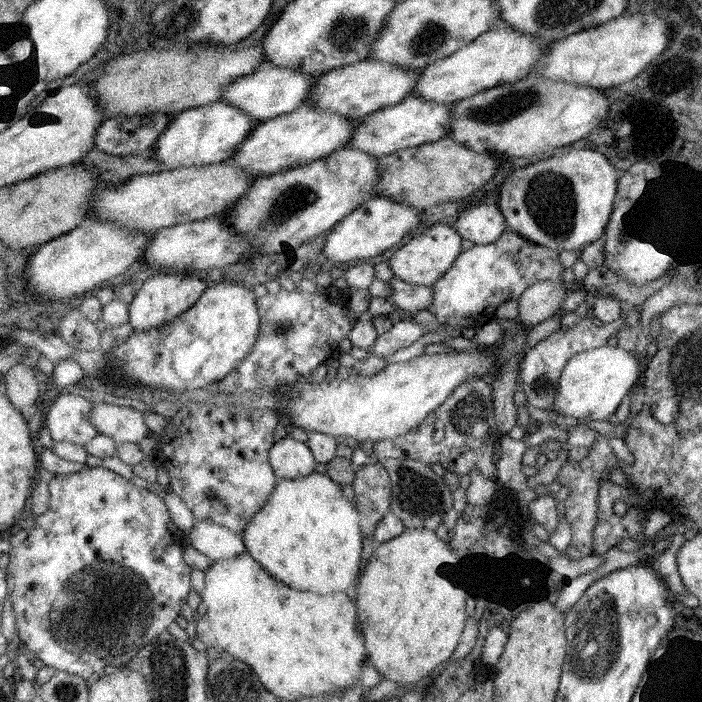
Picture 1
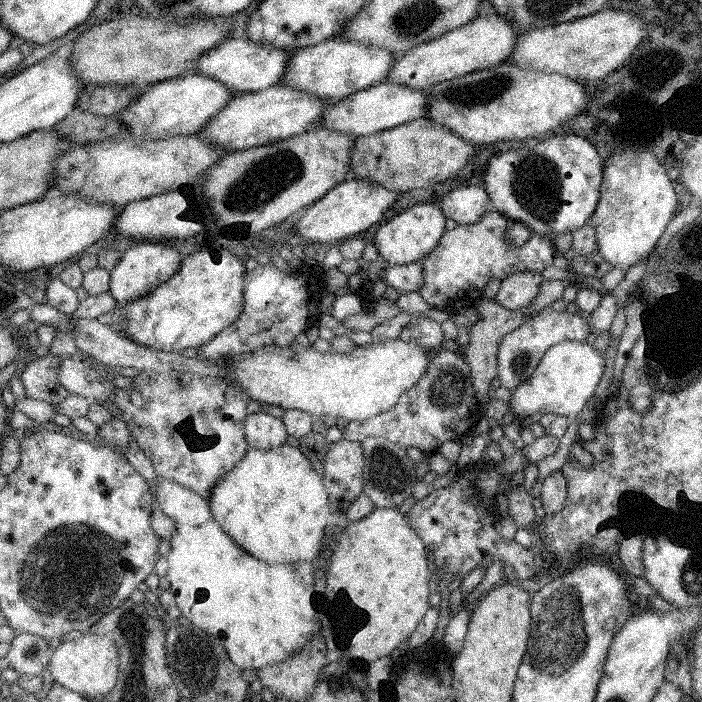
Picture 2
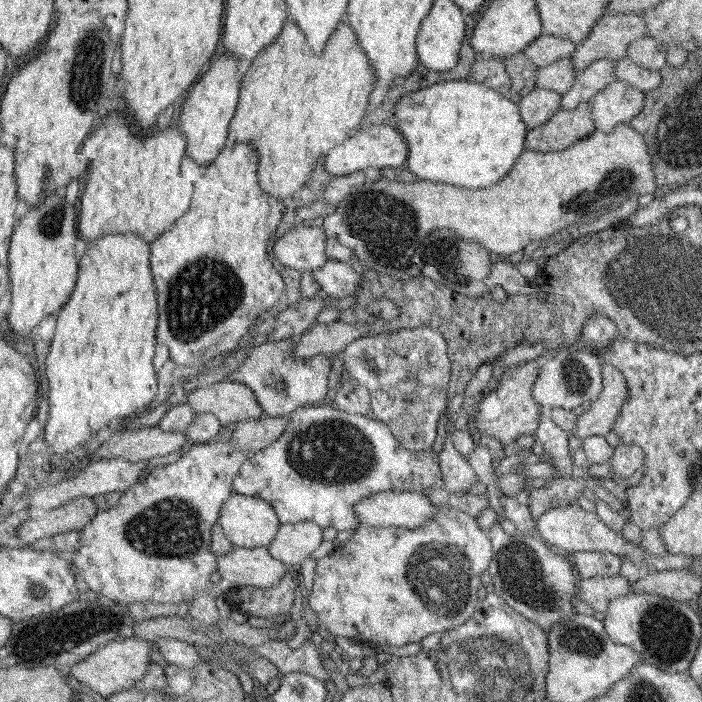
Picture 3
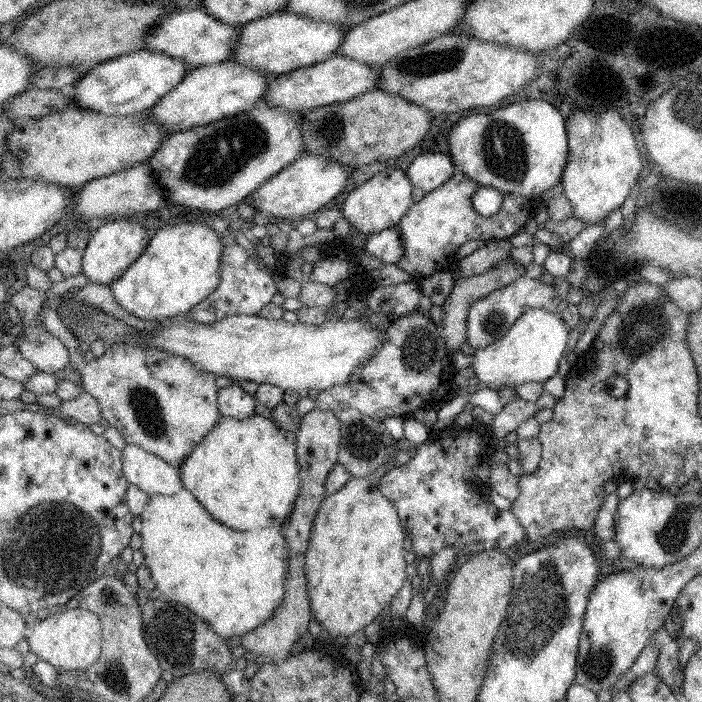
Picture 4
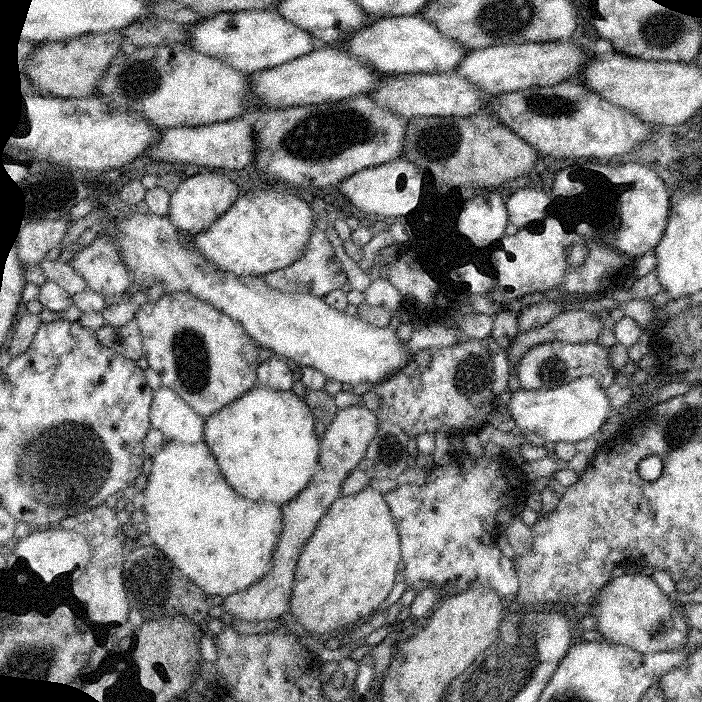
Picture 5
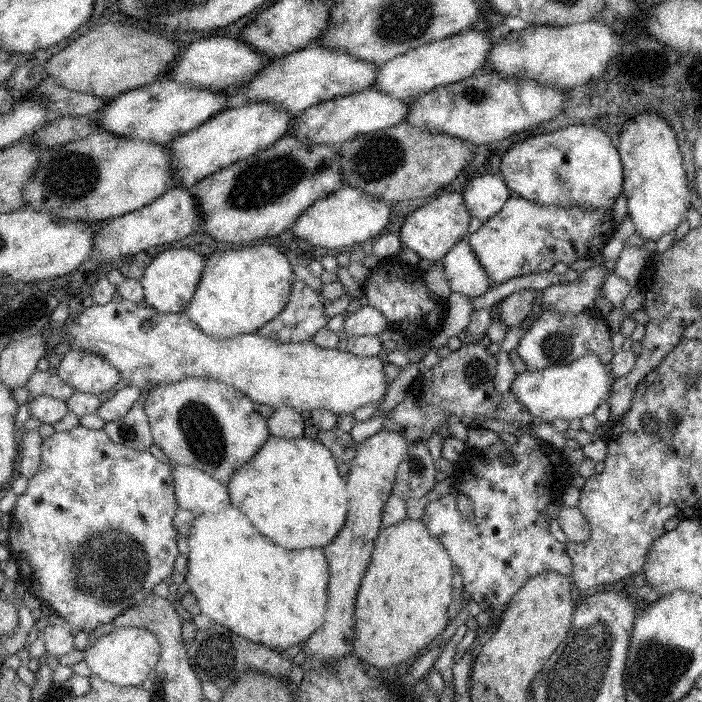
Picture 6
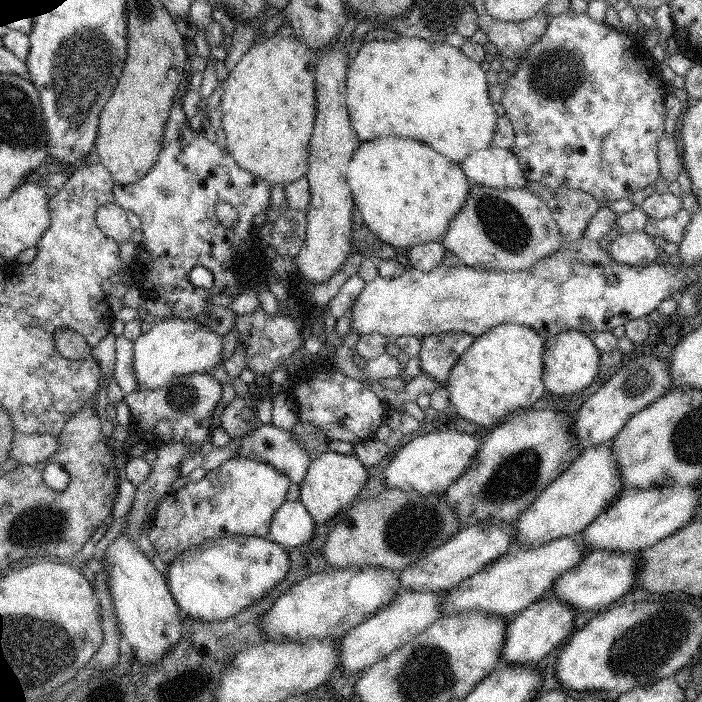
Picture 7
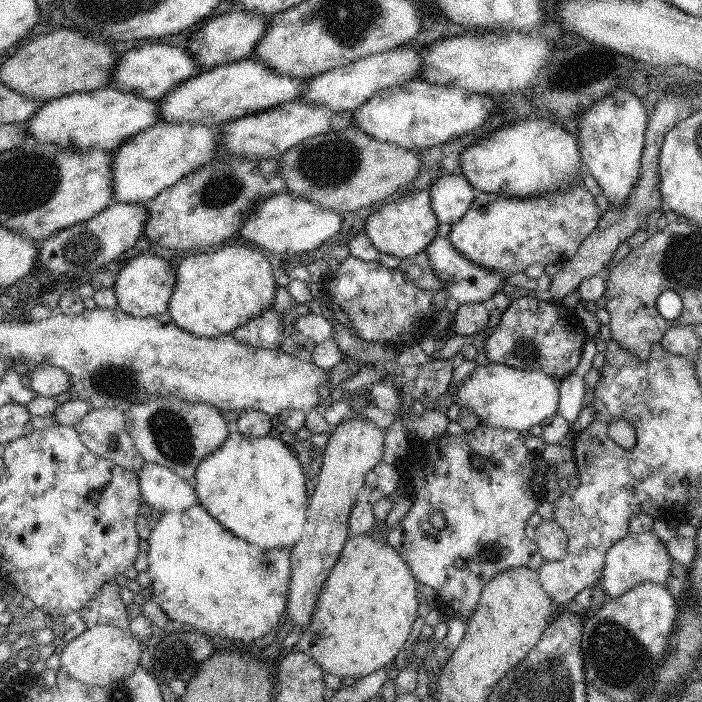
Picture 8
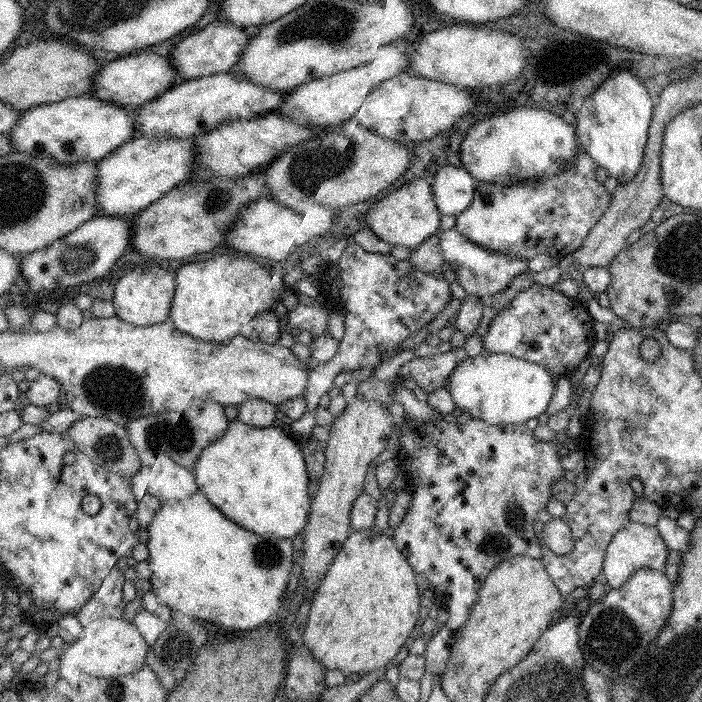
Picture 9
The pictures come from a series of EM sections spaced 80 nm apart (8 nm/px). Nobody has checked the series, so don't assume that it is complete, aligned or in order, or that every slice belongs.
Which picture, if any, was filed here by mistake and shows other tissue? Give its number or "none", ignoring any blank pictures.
3

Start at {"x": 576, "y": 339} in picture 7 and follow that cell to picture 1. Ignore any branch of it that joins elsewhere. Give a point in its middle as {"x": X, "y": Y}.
{"x": 163, "y": 298}

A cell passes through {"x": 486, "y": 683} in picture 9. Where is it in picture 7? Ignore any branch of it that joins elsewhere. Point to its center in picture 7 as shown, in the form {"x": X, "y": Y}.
{"x": 131, "y": 126}

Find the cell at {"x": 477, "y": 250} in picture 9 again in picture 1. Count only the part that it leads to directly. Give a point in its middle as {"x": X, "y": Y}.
{"x": 413, "y": 298}

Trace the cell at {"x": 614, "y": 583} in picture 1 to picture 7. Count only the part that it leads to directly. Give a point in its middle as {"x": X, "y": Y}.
{"x": 77, "y": 47}

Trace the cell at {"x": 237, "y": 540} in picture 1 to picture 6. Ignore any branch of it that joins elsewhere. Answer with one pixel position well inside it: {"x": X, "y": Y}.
{"x": 199, "y": 492}

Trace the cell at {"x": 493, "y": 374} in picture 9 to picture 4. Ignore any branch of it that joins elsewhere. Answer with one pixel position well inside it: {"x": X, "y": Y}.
{"x": 531, "y": 352}

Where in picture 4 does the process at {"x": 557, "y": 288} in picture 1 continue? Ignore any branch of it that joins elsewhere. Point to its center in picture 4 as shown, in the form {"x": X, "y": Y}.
{"x": 488, "y": 256}

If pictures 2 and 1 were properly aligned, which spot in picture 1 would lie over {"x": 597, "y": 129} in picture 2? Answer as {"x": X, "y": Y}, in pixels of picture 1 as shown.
{"x": 606, "y": 140}

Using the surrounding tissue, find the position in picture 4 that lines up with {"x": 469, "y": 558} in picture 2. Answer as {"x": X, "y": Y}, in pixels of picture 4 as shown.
{"x": 447, "y": 525}

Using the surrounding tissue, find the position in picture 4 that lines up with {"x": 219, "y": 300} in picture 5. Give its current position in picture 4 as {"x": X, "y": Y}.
{"x": 157, "y": 344}

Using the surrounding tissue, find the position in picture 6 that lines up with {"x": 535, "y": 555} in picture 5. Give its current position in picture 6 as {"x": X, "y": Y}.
{"x": 586, "y": 532}

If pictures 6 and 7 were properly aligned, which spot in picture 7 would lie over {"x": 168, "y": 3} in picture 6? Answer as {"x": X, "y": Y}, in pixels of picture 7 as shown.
{"x": 645, "y": 631}

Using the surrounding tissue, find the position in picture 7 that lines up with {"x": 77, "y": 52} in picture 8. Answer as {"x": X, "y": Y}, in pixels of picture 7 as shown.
{"x": 692, "y": 570}

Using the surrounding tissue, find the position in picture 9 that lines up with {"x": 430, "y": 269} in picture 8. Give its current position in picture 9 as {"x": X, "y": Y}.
{"x": 433, "y": 261}

